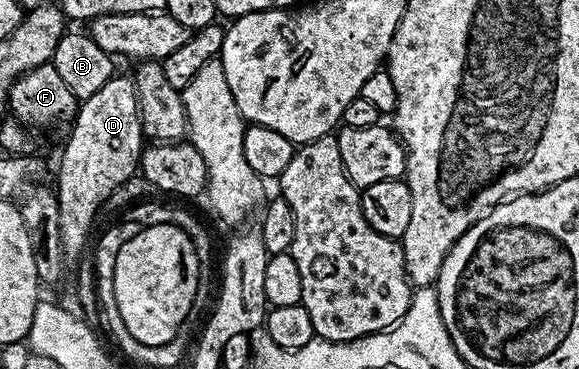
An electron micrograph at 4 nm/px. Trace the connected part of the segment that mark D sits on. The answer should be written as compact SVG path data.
M129 75L111 76L92 98L79 103L68 131L70 137L62 148L62 161L58 164L56 195L60 210L60 242L66 256L73 258L81 254L90 236L94 215L101 210L102 203L139 171L144 137L133 79Z

